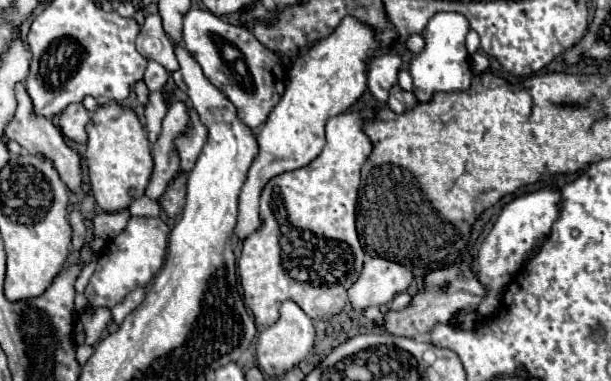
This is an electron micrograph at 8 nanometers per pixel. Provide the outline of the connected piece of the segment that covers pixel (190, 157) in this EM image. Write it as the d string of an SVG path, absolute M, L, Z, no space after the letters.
M188 102L188 110L190 110L190 122L192 122L192 126L190 126L188 134L184 134L184 136L180 136L176 140L176 148L178 148L178 154L180 154L180 168L182 168L182 172L188 172L194 166L194 162L196 162L196 158L198 158L204 142L206 142L206 128L200 124L198 114L190 106L190 102Z

